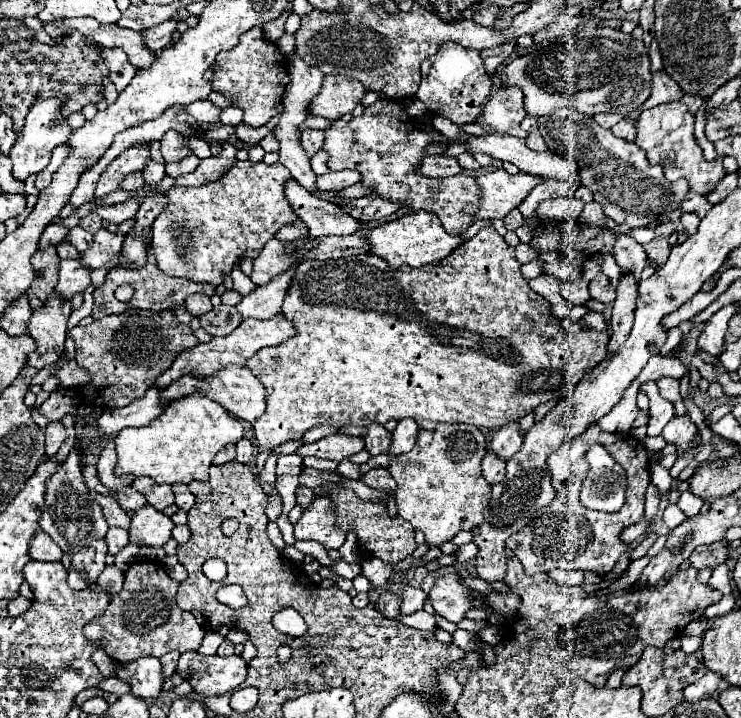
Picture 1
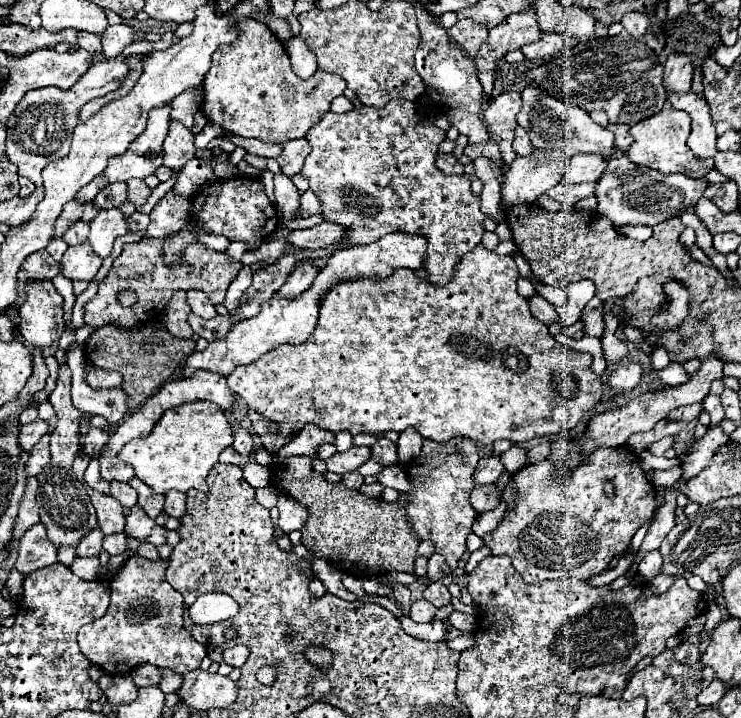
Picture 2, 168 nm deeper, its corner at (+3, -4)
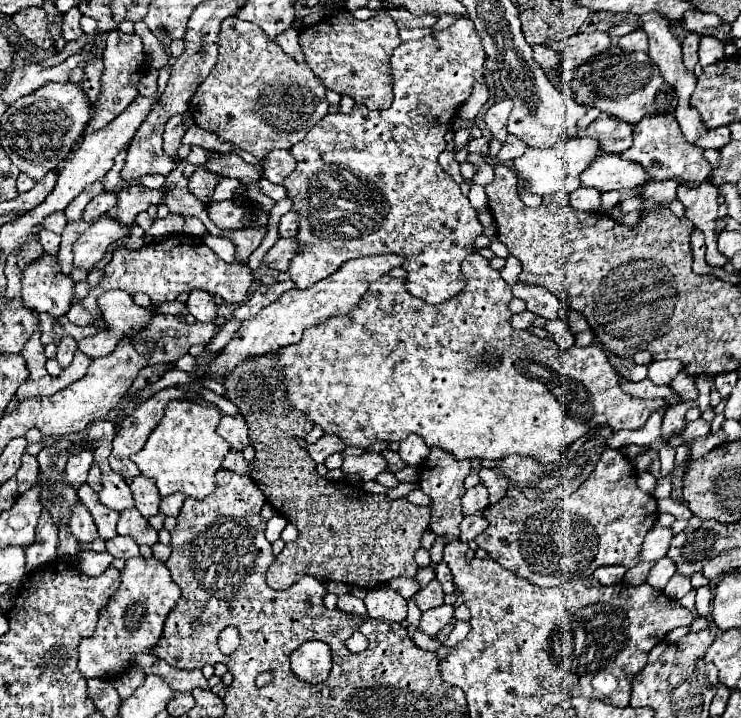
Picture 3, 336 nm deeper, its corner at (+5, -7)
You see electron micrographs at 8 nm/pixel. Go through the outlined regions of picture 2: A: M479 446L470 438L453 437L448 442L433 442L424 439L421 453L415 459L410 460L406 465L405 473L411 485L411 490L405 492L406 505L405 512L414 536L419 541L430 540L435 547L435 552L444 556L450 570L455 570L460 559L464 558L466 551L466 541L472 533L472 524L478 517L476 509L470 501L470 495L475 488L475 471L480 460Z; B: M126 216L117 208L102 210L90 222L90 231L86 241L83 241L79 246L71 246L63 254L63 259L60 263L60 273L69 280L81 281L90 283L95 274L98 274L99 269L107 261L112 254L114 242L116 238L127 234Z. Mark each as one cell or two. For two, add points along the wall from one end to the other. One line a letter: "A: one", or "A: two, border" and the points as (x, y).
A: one
B: two, border (86, 240), (90, 247), (101, 258), (106, 260)

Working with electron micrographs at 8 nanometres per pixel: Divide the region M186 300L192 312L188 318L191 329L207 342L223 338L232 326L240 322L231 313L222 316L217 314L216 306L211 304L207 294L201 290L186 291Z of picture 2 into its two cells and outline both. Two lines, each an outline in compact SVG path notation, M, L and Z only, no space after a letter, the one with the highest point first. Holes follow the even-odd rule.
M191 289L186 291L186 300L190 306L190 310L196 316L203 319L210 319L217 316L216 306L211 304L207 294L204 294L201 290Z
M192 313L189 315L188 322L197 336L211 342L223 338L226 332L240 321L233 318L231 313L222 316L217 314L217 316L210 319L200 318Z

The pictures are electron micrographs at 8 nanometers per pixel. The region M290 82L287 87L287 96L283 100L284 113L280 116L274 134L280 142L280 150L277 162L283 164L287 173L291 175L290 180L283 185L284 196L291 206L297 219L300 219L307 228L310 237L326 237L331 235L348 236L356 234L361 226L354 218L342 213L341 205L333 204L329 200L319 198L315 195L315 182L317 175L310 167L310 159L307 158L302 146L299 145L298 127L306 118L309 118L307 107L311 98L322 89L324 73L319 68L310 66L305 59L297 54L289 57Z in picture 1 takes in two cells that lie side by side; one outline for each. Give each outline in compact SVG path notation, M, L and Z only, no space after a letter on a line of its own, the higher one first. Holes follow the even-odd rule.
M294 53L289 57L289 75L290 82L287 87L287 96L283 100L284 113L280 116L278 125L274 130L277 141L280 142L280 157L277 162L286 167L287 173L291 175L293 180L299 182L300 185L304 186L311 193L315 193L317 175L312 171L310 159L307 158L302 146L299 145L299 134L301 132L298 131L298 127L306 118L309 118L307 107L310 105L311 98L314 98L314 95L318 94L319 90L322 89L325 74L319 68L310 66L309 63L305 62L305 59Z
M292 177L283 185L283 190L286 201L297 219L304 223L310 237L348 236L358 233L361 224L342 213L341 205L317 197Z

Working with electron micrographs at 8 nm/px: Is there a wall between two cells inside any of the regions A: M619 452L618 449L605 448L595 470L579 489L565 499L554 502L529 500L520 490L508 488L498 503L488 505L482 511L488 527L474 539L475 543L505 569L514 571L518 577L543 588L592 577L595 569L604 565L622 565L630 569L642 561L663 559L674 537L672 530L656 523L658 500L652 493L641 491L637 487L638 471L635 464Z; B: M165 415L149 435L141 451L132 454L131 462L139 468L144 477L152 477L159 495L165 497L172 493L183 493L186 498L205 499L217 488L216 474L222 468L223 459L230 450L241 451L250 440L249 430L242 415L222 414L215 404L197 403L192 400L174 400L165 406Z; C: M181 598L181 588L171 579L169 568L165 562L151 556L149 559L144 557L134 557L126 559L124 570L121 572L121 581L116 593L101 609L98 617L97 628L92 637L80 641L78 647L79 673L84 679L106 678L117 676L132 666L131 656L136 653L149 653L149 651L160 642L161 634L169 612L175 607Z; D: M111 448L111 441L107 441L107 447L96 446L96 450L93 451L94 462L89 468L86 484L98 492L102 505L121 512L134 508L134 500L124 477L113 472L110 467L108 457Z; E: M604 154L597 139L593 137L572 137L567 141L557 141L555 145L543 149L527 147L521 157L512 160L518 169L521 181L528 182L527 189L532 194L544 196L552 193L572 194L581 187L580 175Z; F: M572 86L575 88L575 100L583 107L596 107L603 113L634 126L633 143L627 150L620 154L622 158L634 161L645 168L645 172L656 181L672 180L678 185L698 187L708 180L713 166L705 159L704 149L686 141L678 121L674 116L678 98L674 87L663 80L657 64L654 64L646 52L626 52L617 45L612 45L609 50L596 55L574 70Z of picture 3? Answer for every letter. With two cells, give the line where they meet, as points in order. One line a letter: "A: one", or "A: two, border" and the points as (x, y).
A: two, border (656, 523), (644, 536), (641, 552), (638, 557), (640, 561)
B: two, border (222, 414), (215, 429), (230, 449)
C: one
D: two, border (94, 462), (98, 465), (101, 474), (101, 487), (98, 491)
E: one
F: two, border (673, 114), (648, 113), (634, 126)

